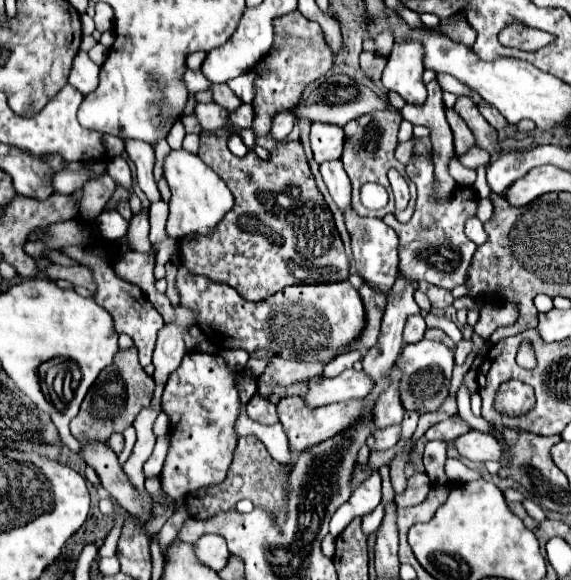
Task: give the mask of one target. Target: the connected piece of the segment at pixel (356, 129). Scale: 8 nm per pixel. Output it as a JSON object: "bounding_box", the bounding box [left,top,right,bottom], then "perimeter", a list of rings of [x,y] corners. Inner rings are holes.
{"bounding_box":[340,111,404,219],"perimeter":[[[378,111],[374,115],[362,115],[358,119],[352,119],[350,123],[344,125],[346,145],[344,145],[344,153],[342,153],[340,161],[344,163],[344,171],[348,173],[350,183],[352,183],[352,207],[362,217],[380,217],[382,219],[386,213],[394,213],[396,211],[394,209],[394,199],[390,199],[384,209],[378,209],[378,211],[366,209],[360,203],[360,187],[364,183],[380,183],[386,189],[390,189],[386,171],[392,169],[392,167],[398,169],[398,171],[404,171],[404,165],[394,159],[394,149],[396,149],[396,143],[398,143],[396,133],[398,133],[400,121],[402,121],[402,117],[398,113],[394,113],[394,111]]]}

